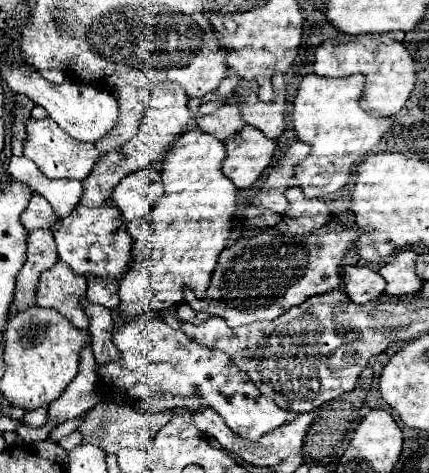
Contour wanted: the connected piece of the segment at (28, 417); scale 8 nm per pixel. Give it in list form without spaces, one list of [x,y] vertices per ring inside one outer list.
[[[39,407],[39,409],[35,409],[35,411],[27,411],[27,413],[23,415],[23,419],[21,419],[23,425],[35,427],[35,429],[37,429],[37,427],[43,427],[45,421],[47,421],[47,411],[45,411],[45,407]]]

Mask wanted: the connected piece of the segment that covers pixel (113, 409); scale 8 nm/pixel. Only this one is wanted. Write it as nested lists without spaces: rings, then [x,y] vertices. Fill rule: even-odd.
[[[99,403],[93,409],[85,411],[77,431],[83,435],[83,441],[99,445],[105,453],[117,453],[123,447],[143,447],[149,439],[153,439],[153,425],[149,423],[149,413],[141,413],[133,407],[115,403]],[[145,424],[152,431],[145,429]]]

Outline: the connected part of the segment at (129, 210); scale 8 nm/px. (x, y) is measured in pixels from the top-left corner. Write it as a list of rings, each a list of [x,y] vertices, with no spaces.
[[[141,169],[125,175],[113,189],[113,201],[119,207],[123,221],[139,219],[151,209],[149,185],[151,185],[149,169]]]

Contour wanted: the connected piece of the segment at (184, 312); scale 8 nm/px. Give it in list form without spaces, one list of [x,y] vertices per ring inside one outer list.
[[[183,303],[183,305],[177,307],[177,317],[179,317],[183,323],[203,323],[203,321],[209,319],[207,313],[197,313],[197,311],[193,311],[187,303]]]

